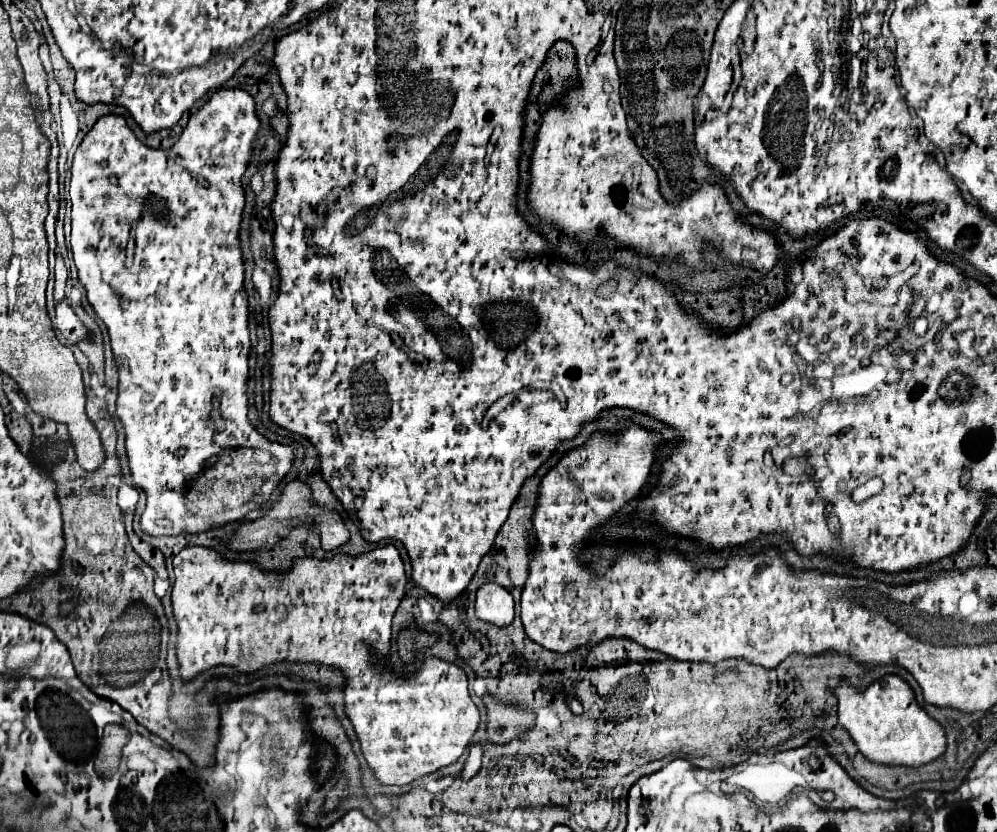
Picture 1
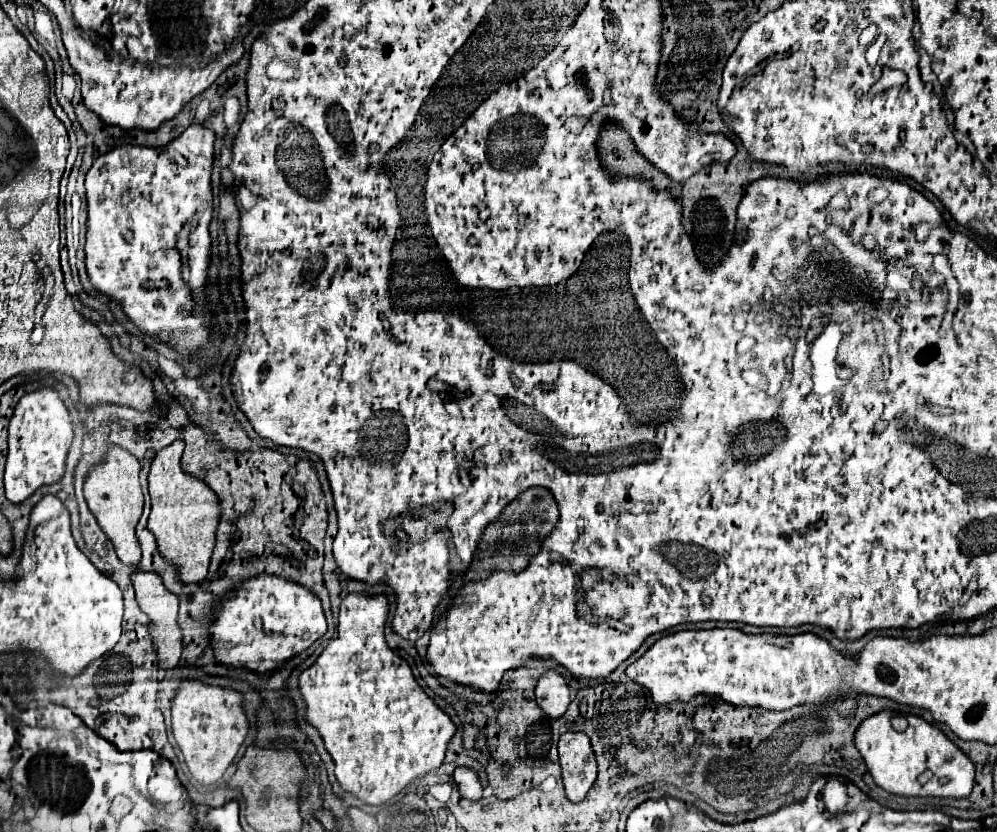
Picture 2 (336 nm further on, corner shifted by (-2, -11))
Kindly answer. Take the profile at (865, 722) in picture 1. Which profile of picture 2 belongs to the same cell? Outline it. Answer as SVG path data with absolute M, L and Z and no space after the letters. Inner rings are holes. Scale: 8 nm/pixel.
M882 710L858 726L854 746L864 758L874 782L890 794L898 796L934 796L934 798L966 798L974 784L974 764L952 744L938 728L926 720L908 714L908 728L896 732L890 726L890 712Z

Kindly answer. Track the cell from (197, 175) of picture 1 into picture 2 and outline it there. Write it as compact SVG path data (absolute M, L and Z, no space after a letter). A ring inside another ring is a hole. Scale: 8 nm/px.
M194 122L194 124L190 124L176 140L172 140L168 146L164 146L164 148L146 148L146 146L130 146L130 144L124 144L124 146L118 146L118 148L114 148L114 150L110 150L110 152L106 152L106 154L100 154L96 160L94 160L94 164L92 164L92 168L88 170L88 174L86 174L86 196L88 196L88 222L86 222L86 244L84 244L84 252L86 252L86 272L88 272L88 278L90 278L90 282L92 282L92 286L96 288L96 290L100 290L102 294L106 294L108 298L112 298L112 300L116 300L118 304L120 304L120 308L122 308L122 312L128 316L128 320L142 332L142 334L146 334L146 336L156 336L156 338L160 338L164 344L168 344L170 348L174 348L182 358L186 358L186 360L194 360L194 354L198 352L198 350L202 350L210 340L212 340L212 330L210 330L210 324L212 324L212 320L216 318L214 314L206 314L206 316L202 316L202 314L194 314L194 308L196 308L196 304L202 304L202 306L208 306L208 300L206 300L206 288L208 288L208 270L210 270L210 264L212 264L212 254L210 254L210 232L208 232L208 226L210 226L210 220L212 220L212 212L214 212L214 208L212 208L212 180L210 180L210 176L212 176L212 166L214 166L214 140L216 140L216 132L212 132L210 128L206 128L204 124L198 124L198 122ZM184 228L194 228L192 232L190 232L190 236L188 236L188 242L190 242L190 246L188 246L188 250L184 252L186 254L186 260L188 260L188 268L186 268L186 260L184 260L184 256L182 256L182 252L180 252L180 248L178 248L178 240L180 240L180 234L182 234L182 230Z

